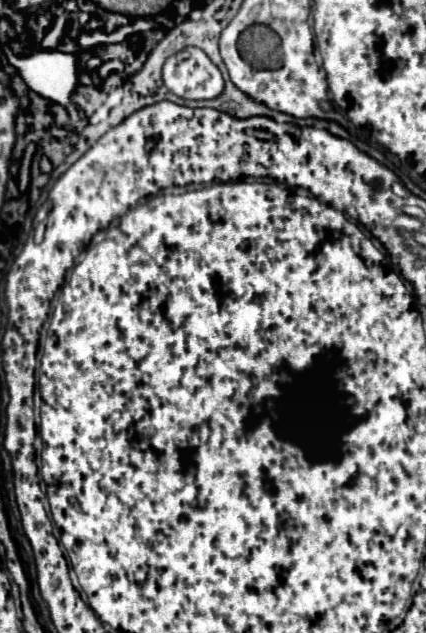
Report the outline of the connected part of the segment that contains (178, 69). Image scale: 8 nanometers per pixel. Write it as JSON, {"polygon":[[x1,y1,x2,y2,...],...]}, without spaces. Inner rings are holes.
{"polygon":[[187,47,183,59,169,57,163,65,165,87,183,99,213,99,223,91,223,77,217,65,197,47]]}

